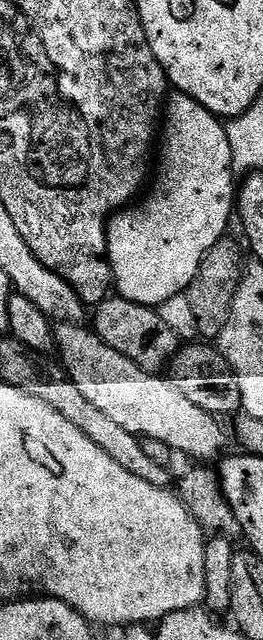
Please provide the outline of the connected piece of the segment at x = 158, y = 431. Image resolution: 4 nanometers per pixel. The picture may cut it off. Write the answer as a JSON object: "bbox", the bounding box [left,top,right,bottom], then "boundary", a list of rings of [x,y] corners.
{"bbox":[54,322,228,464],"boundary":[[[62,322],[55,327],[54,333],[55,353],[60,354],[58,362],[67,374],[68,381],[74,384],[74,388],[78,388],[78,392],[82,392],[82,396],[86,396],[86,400],[90,400],[90,404],[94,404],[94,408],[99,408],[108,419],[126,428],[126,432],[136,435],[139,439],[162,440],[162,444],[169,446],[177,455],[189,454],[190,457],[196,458],[192,460],[200,464],[215,463],[225,453],[223,450],[228,446],[228,438],[220,427],[221,419],[215,414],[207,414],[202,408],[198,408],[198,404],[186,400],[186,395],[178,392],[171,377],[151,374],[138,368],[134,360],[126,360],[122,352],[114,352],[110,344],[106,344],[96,335],[95,329],[88,327],[87,330],[84,324]]]}

